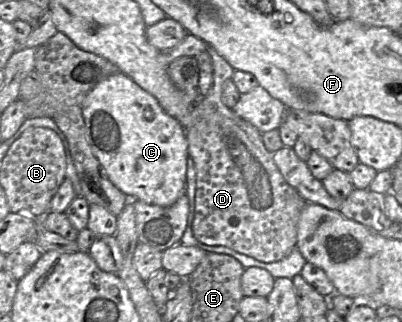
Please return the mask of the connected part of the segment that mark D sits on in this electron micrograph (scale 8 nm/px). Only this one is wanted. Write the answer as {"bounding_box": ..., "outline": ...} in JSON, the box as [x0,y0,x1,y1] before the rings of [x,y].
{"bounding_box":[185,46,306,262],"outline":[[[211,46],[207,47],[213,67],[213,85],[191,112],[191,126],[185,128],[188,154],[196,167],[195,214],[192,232],[196,240],[210,246],[225,246],[262,262],[284,258],[296,245],[300,213],[306,203],[290,186],[266,150],[262,134],[248,121],[236,115],[222,101],[223,84],[235,69]]]}

